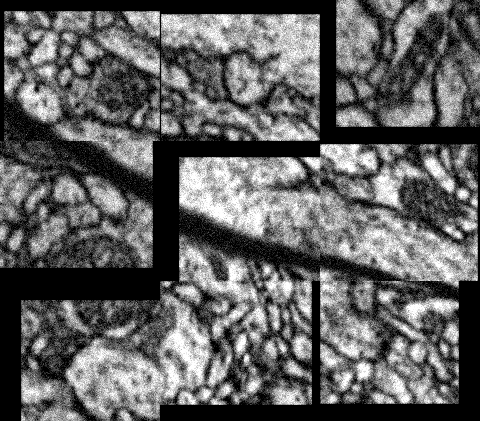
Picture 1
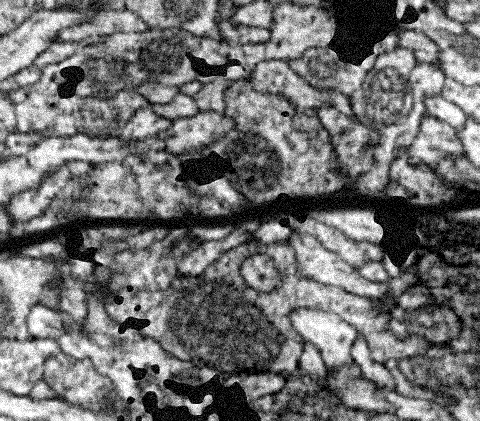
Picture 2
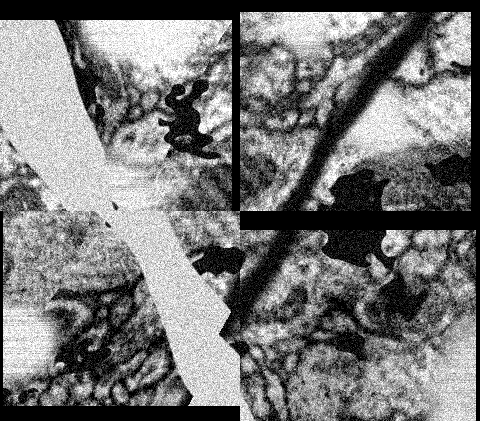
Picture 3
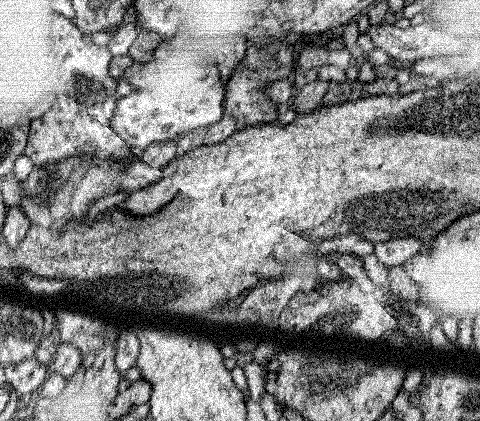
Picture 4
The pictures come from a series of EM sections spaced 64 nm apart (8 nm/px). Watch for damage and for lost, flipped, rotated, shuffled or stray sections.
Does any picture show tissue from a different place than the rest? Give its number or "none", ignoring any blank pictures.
2

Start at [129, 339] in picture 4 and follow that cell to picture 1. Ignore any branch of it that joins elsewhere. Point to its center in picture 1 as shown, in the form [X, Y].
[342, 380]

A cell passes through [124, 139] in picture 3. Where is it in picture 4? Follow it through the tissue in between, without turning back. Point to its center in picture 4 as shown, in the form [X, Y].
[193, 96]

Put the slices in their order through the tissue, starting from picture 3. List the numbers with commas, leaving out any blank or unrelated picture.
3, 1, 4

